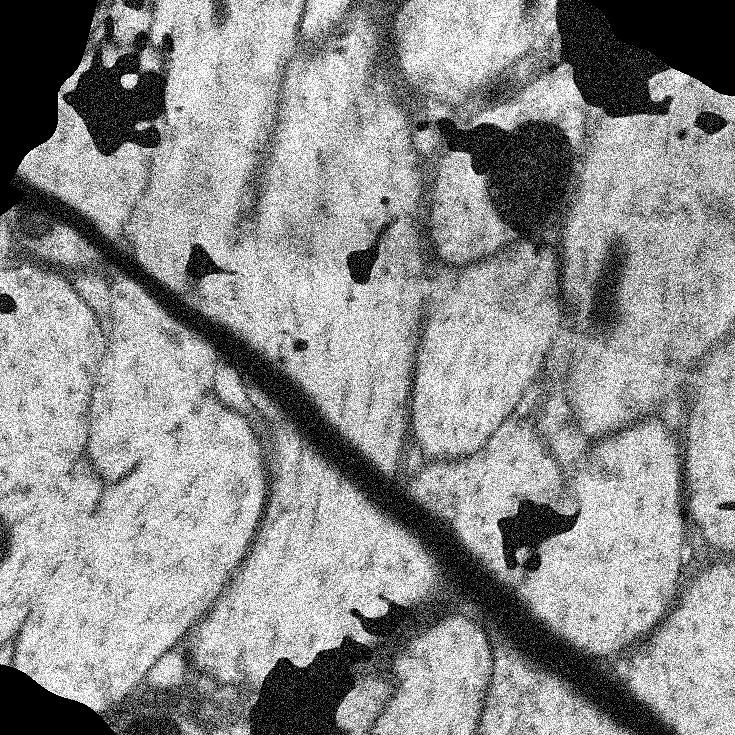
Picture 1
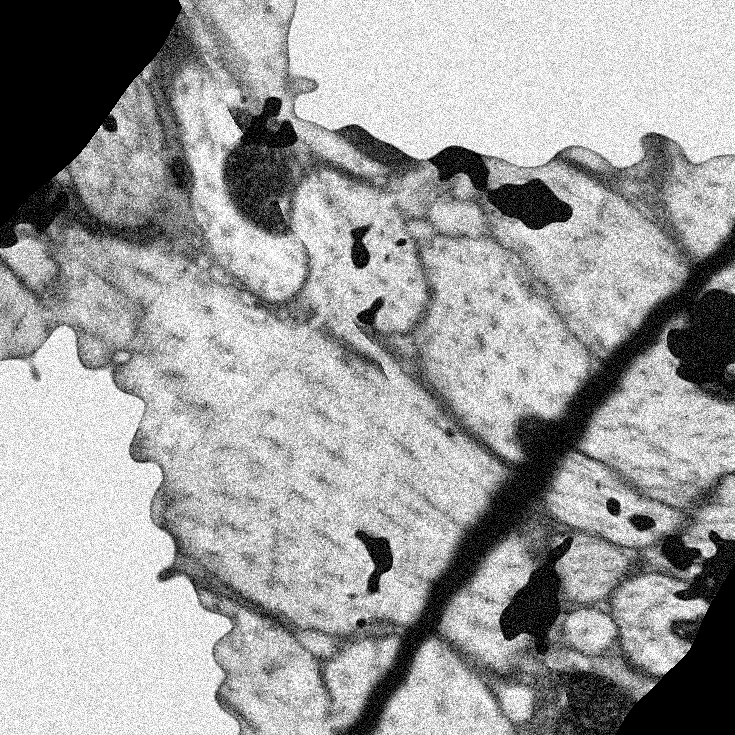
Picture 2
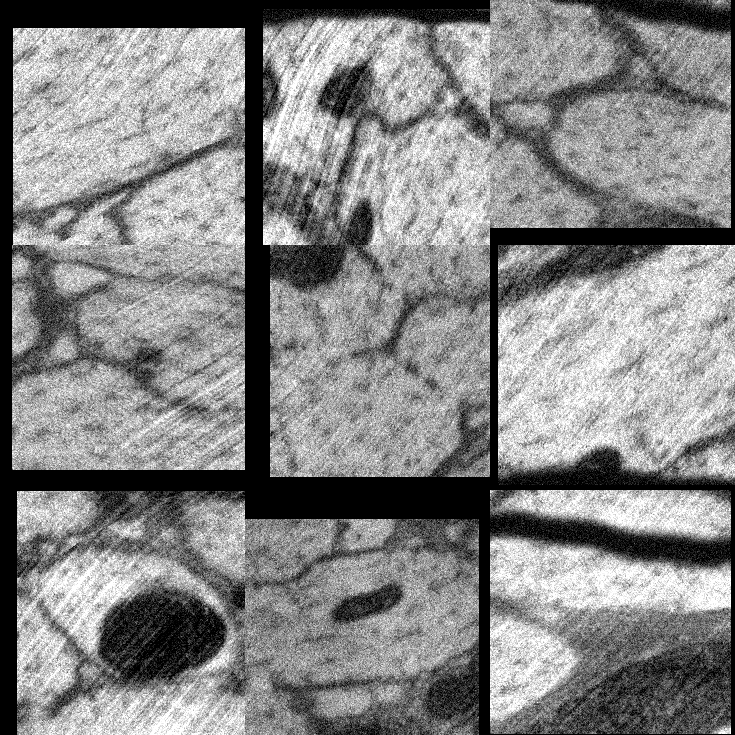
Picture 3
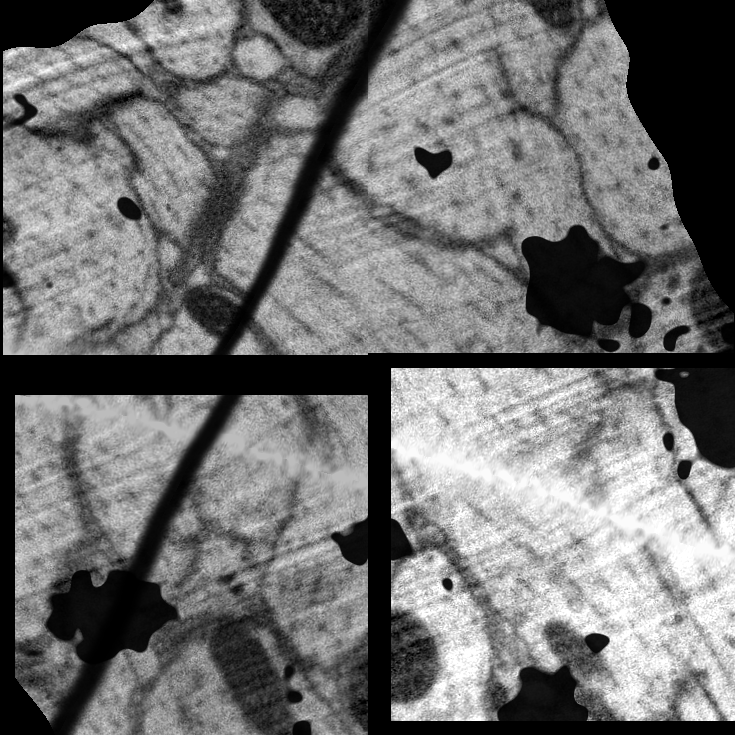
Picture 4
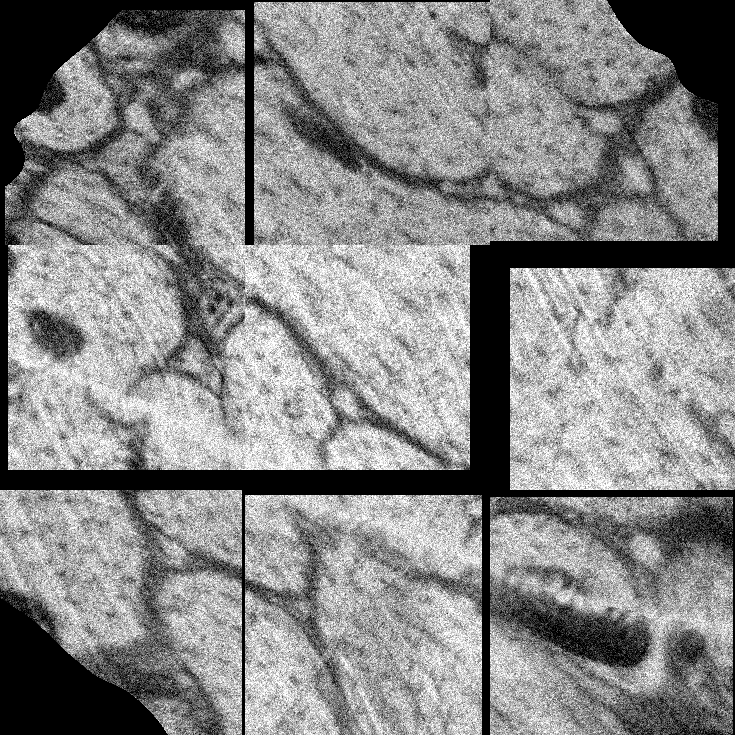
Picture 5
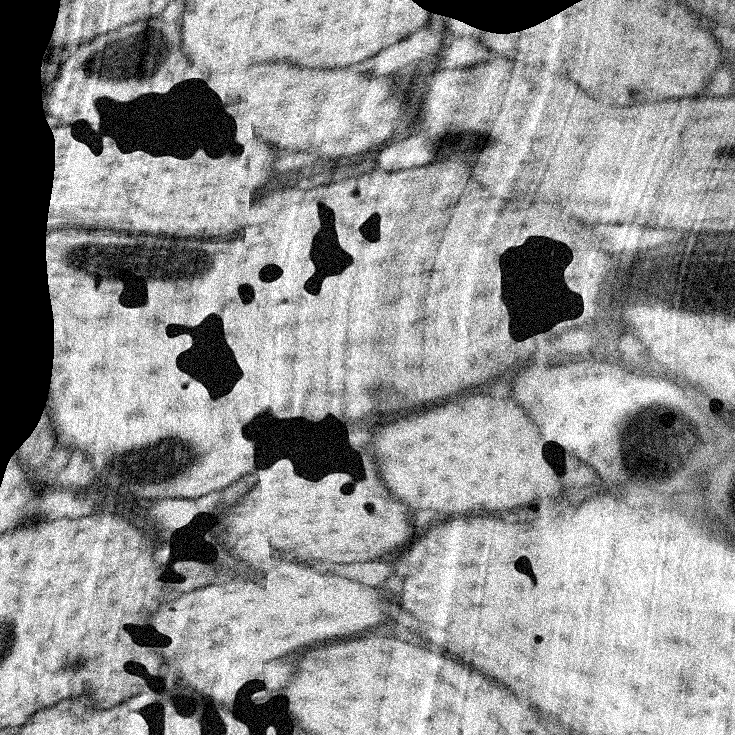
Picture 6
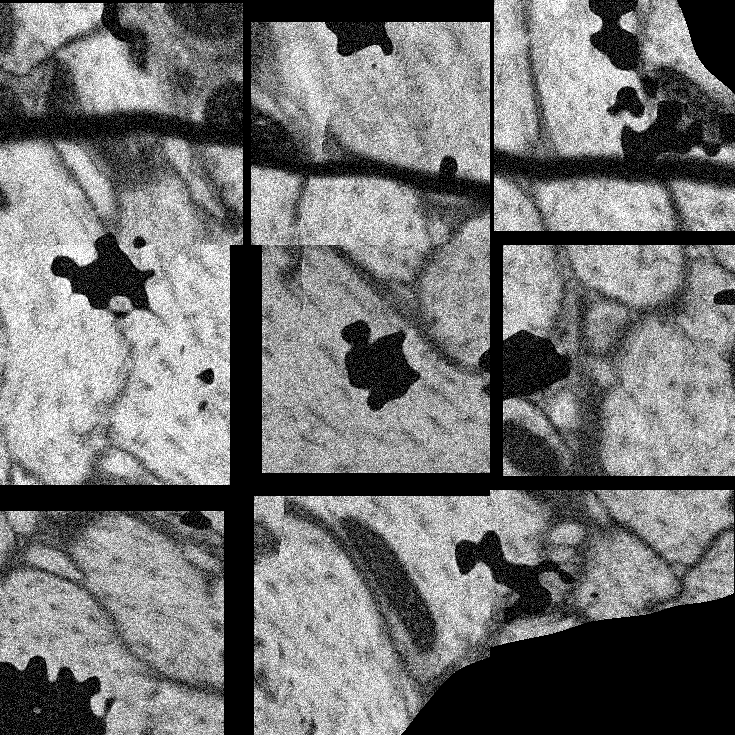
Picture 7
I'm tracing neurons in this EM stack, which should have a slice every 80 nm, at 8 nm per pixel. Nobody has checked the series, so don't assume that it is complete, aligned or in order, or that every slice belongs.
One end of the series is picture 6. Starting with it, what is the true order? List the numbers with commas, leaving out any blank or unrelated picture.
6, 7, 3, 5, 1, 2, 4

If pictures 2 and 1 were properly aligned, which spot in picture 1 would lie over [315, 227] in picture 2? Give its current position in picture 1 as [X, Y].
[502, 267]

